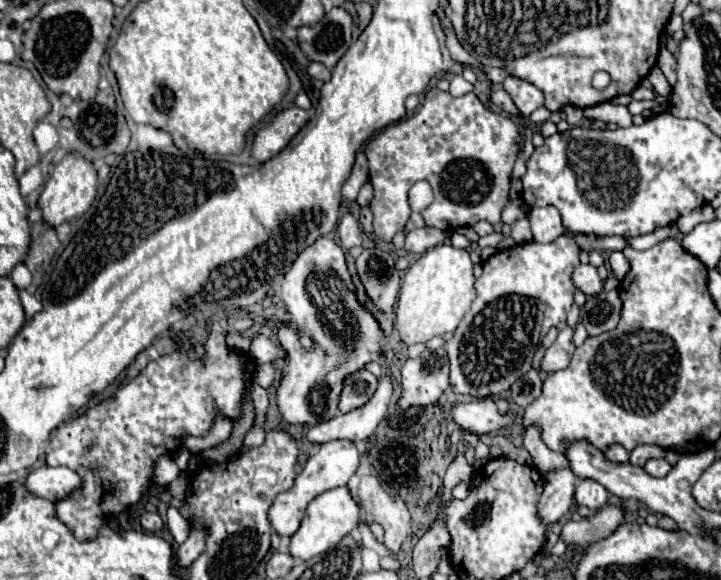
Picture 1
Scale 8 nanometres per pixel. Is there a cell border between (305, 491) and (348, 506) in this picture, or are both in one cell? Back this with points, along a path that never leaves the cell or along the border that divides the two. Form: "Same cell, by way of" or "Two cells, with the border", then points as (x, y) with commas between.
Two cells, with the border (287, 540), (300, 528), (306, 507), (312, 499), (326, 491), (330, 491), (330, 489), (347, 486)

